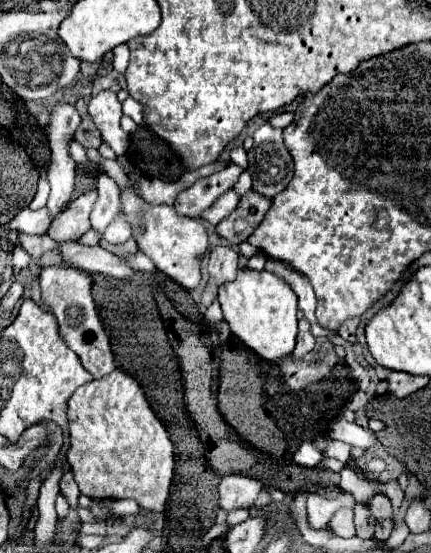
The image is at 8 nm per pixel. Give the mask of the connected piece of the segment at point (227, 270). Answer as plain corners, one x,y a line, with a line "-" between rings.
216,245
212,247
210,253
210,261
208,261
208,285
204,289
202,301
204,305
210,305
212,299
216,297
216,291
222,283
232,281
236,277
236,269
238,269
238,253
230,247
224,245

